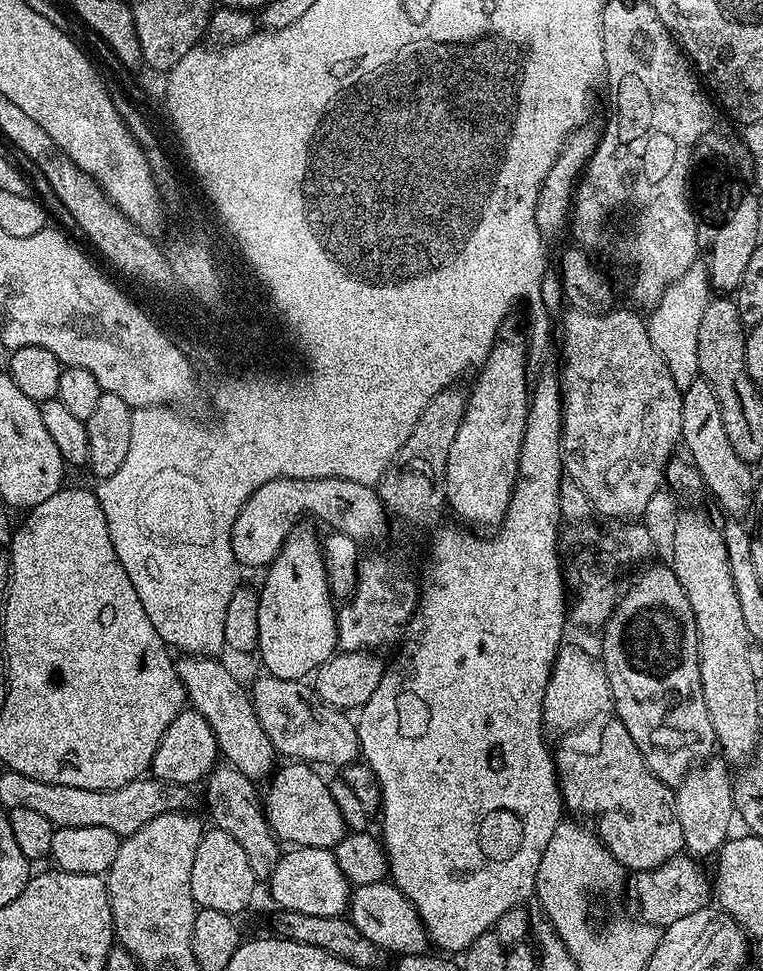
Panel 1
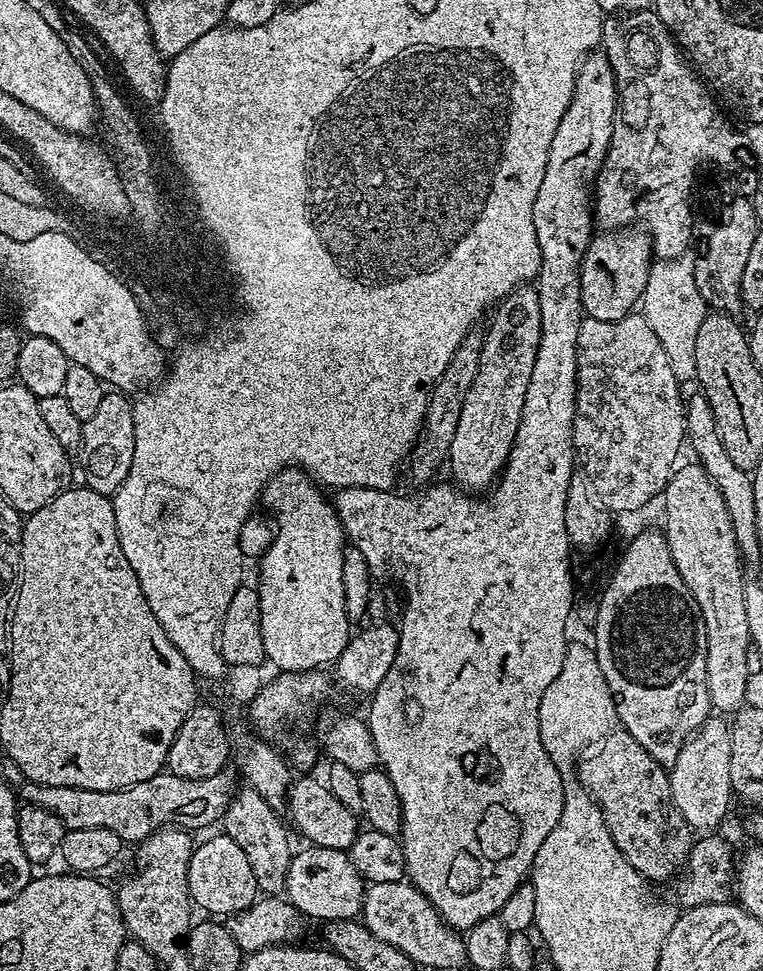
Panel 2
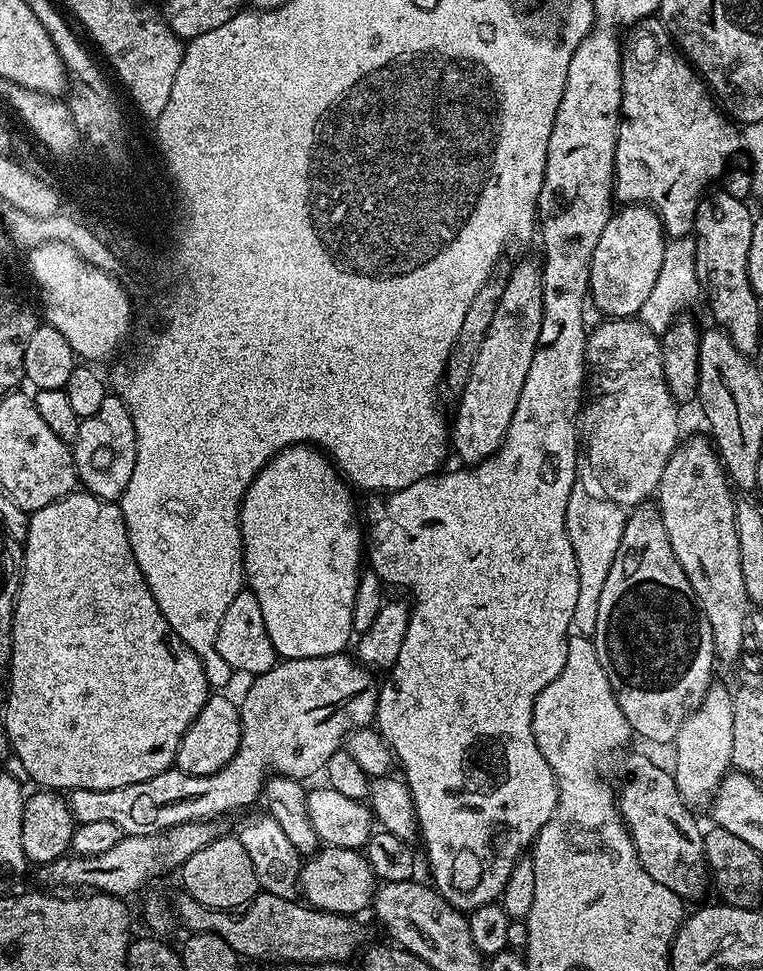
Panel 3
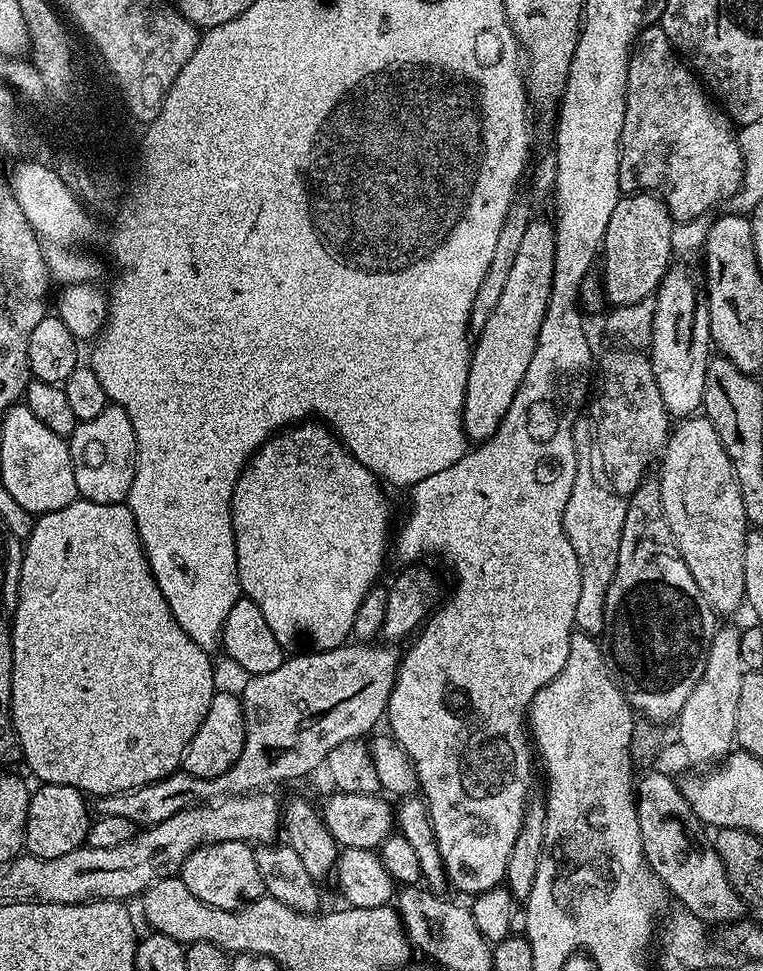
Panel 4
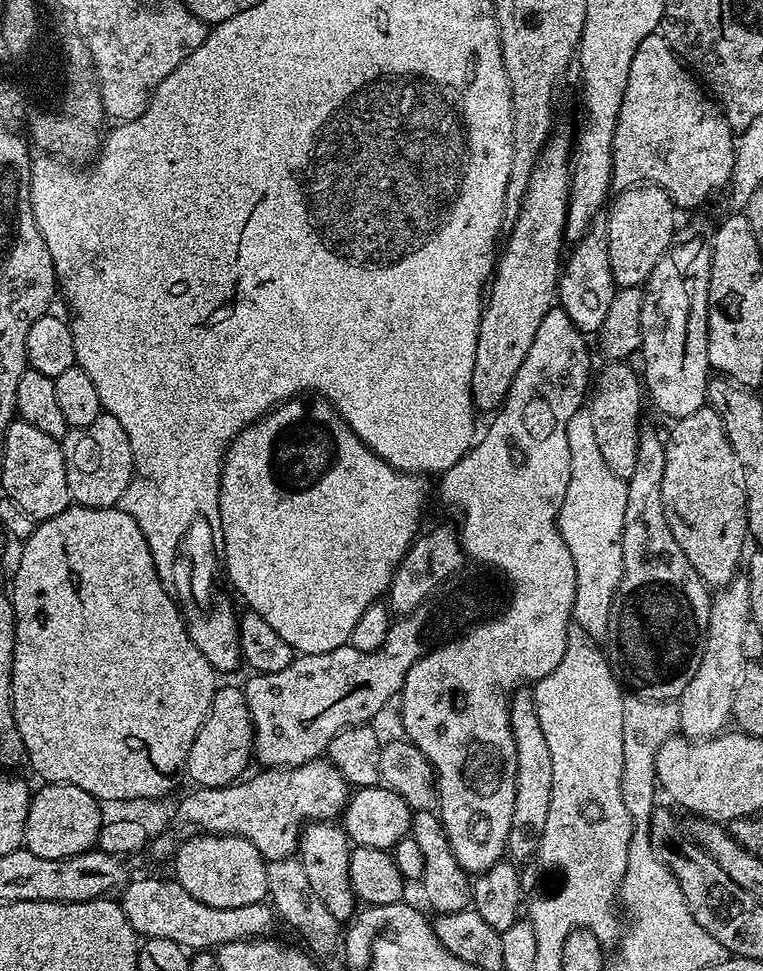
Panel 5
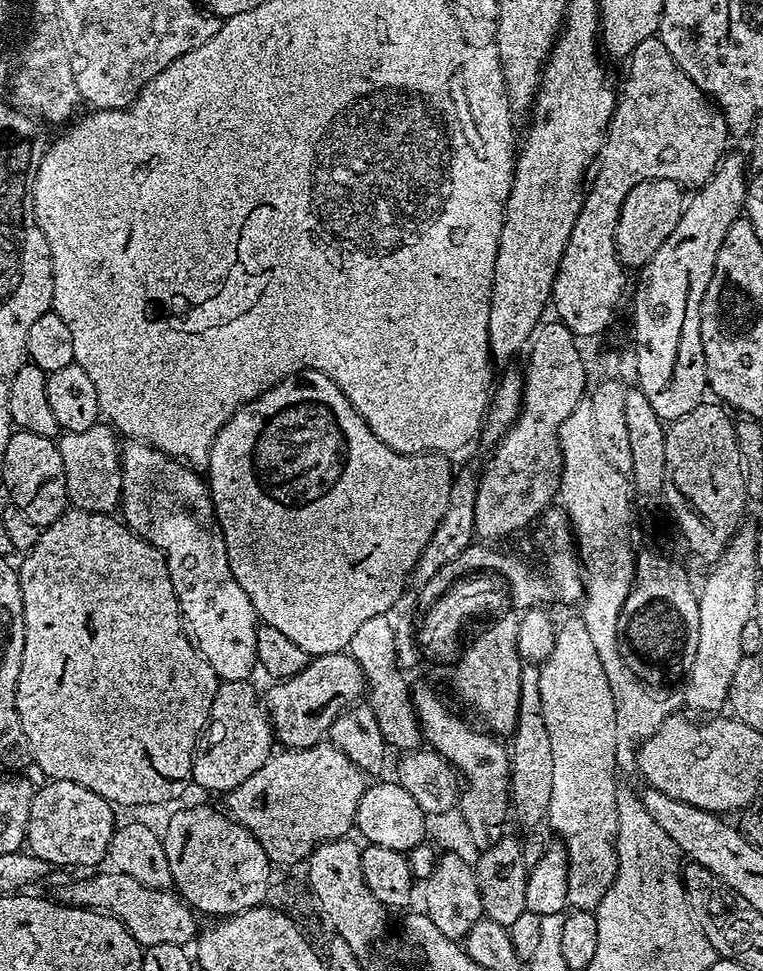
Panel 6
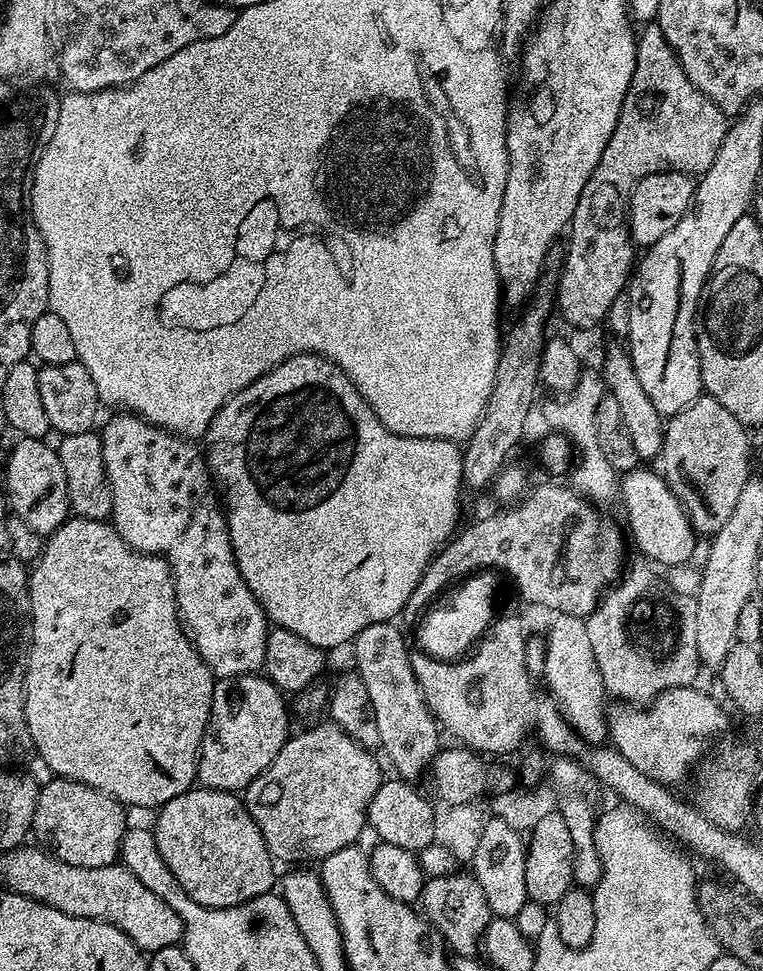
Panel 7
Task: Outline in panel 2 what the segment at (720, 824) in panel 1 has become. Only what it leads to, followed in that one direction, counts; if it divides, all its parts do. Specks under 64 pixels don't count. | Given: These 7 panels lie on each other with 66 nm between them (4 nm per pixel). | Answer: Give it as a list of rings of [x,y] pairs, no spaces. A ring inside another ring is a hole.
[[[710,718],[689,736],[678,758],[670,765],[670,794],[674,806],[697,833],[716,830],[728,816],[728,807],[734,801],[730,778],[730,742],[732,730],[724,718]]]

